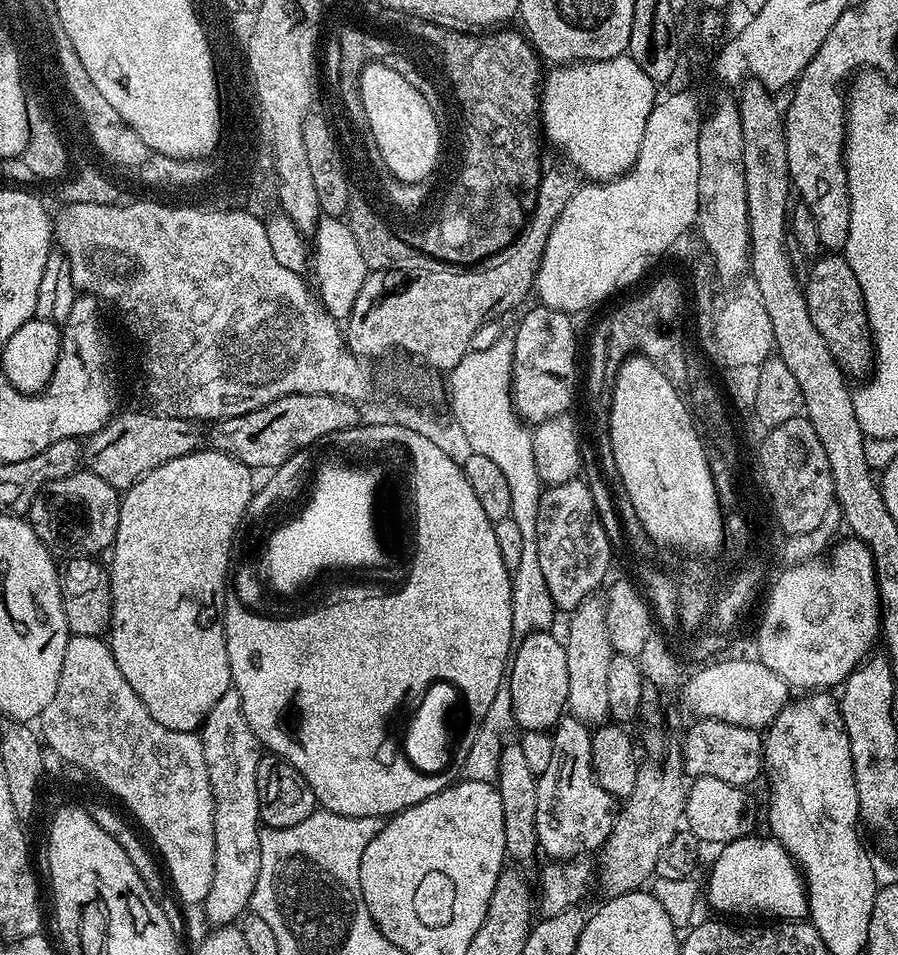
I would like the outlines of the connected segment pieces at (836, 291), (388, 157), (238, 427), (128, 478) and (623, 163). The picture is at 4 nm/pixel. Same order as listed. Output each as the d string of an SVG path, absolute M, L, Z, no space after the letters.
M840 254L821 255L813 264L816 265L809 270L808 280L806 276L802 284L806 310L810 310L810 322L818 326L818 334L826 338L830 354L834 354L844 373L849 377L867 377L874 367L874 349L858 278L854 278L854 270L850 270L848 261Z
M375 62L365 63L361 67L358 81L360 93L358 100L368 104L368 128L376 128L377 146L384 152L386 166L391 166L394 174L410 178L431 165L434 159L434 141L436 124L432 124L432 112L428 112L428 104L396 76L396 72L388 72L388 68L380 68Z
M302 394L278 398L250 414L215 421L210 428L211 447L218 452L225 452L235 460L241 460L246 467L259 470L275 470L278 465L295 457L295 452L319 442L331 432L343 434L361 423L362 416L355 403L340 396L326 394Z
M155 411L124 412L113 415L93 436L87 437L82 444L82 456L87 471L98 474L102 482L110 482L118 490L127 490L137 484L143 476L150 474L158 466L174 458L197 451L201 447L200 439L205 439L199 423L173 416L162 416Z
M627 54L615 56L612 60L573 62L553 67L551 70L553 72L549 76L547 73L543 77L540 94L538 120L542 125L543 139L548 139L562 155L568 156L567 163L585 181L616 180L630 171L642 146L646 118L650 118L650 110L658 99L658 85L643 72L642 66L638 66L638 62L634 62Z

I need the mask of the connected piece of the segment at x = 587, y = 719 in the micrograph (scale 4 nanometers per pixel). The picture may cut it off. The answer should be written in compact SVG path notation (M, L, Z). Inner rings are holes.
M596 599L584 600L576 607L576 611L567 617L568 640L563 641L566 650L566 671L570 677L567 711L589 726L599 726L609 719L608 678L610 678L610 662L614 655L610 612L605 601L603 604Z

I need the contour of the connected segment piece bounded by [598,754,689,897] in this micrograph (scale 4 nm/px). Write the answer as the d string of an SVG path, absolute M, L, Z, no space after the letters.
M676 754L665 762L661 772L656 772L653 776L641 775L637 779L634 790L628 795L628 799L623 801L622 807L616 813L616 820L612 823L608 840L598 852L598 857L600 856L598 888L600 884L605 897L621 896L627 892L643 889L656 876L658 854L666 850L668 843L677 836L684 824L684 803L688 797L688 786L689 781L682 767L681 757Z

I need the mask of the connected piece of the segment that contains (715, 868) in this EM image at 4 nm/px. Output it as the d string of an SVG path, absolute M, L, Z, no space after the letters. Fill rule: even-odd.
M767 835L743 836L723 845L708 872L706 901L716 914L772 916L776 922L800 922L808 914L808 893L796 861L778 840Z

